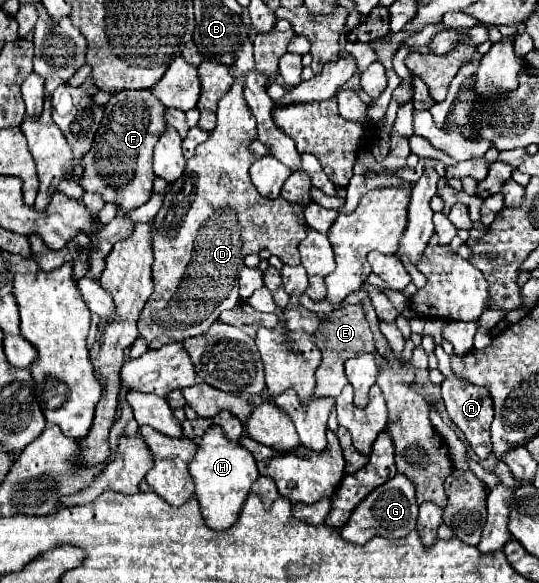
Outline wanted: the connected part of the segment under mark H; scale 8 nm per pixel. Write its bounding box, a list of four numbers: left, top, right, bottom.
[190,427,260,531]

